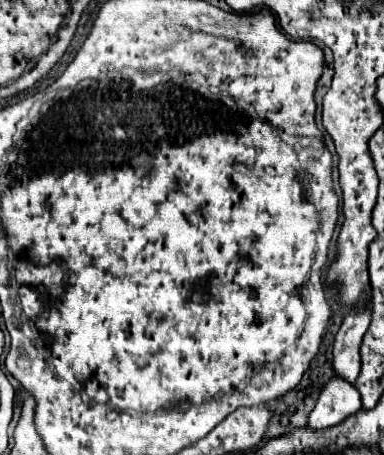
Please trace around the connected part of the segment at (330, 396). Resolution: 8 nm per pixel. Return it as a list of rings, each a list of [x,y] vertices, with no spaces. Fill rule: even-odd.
[[[333,376],[325,382],[315,408],[309,414],[311,428],[329,428],[343,422],[347,416],[355,414],[361,408],[361,396],[353,384]]]

